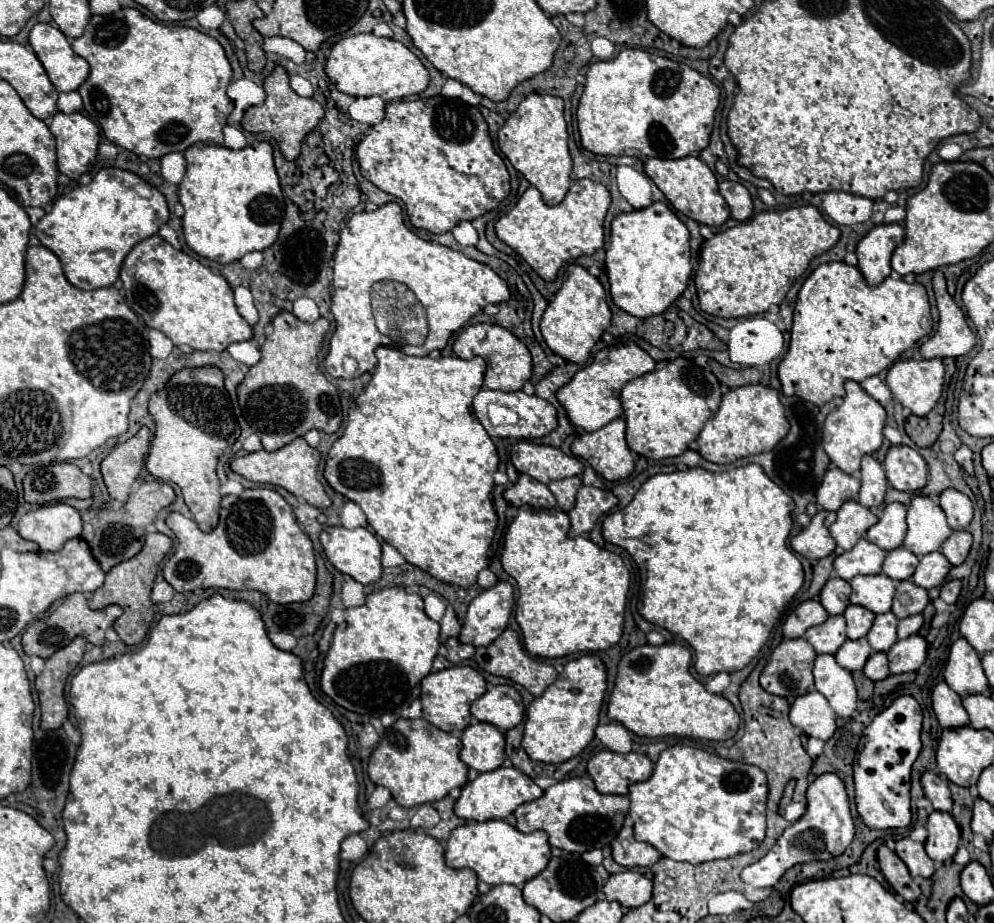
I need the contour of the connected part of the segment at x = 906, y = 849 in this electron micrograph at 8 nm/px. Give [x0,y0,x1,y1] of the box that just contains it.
[896,838,934,878]

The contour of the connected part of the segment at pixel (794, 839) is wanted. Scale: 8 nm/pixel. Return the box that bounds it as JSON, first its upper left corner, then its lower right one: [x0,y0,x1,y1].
[740,774,854,888]

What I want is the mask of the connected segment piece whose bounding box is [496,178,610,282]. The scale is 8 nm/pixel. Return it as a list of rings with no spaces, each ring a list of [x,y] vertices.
[[[588,178],[574,180],[572,186],[570,186],[570,192],[566,194],[566,198],[556,206],[544,204],[540,192],[534,186],[530,186],[522,194],[518,204],[496,222],[496,234],[514,252],[518,252],[534,268],[534,272],[538,272],[546,282],[552,282],[556,278],[560,266],[566,260],[572,260],[572,258],[578,258],[578,256],[584,256],[584,254],[594,254],[596,250],[600,250],[604,246],[602,224],[604,224],[604,216],[606,216],[608,206],[610,206],[610,192],[606,190],[606,186],[600,184],[600,182],[592,182]]]

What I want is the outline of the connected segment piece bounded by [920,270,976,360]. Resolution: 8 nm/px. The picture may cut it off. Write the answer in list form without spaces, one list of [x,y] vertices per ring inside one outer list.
[[[940,270],[934,272],[934,294],[940,312],[940,324],[932,338],[928,338],[920,346],[920,354],[924,360],[932,358],[958,358],[966,356],[974,344],[976,336],[966,324],[966,318],[952,296],[946,292],[946,280]]]

